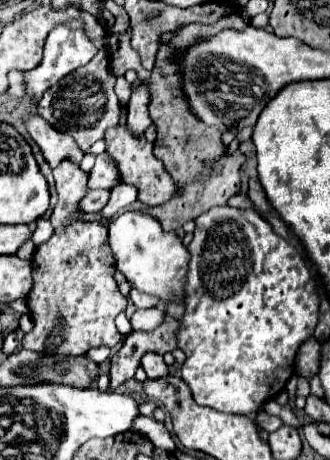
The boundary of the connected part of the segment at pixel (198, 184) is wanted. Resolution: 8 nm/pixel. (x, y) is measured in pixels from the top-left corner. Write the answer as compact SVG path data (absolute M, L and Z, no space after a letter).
M161 44L157 52L155 68L151 70L151 78L147 80L147 90L151 96L149 116L153 116L153 124L157 126L153 152L157 158L161 158L175 184L181 188L181 194L175 196L173 202L155 208L145 208L143 212L149 212L149 216L157 216L165 230L177 230L185 222L205 214L209 208L223 206L229 196L237 194L241 182L239 168L245 158L239 152L225 156L225 146L221 144L219 128L201 124L189 112L189 108L185 108L185 96L181 96L181 76L177 66L171 62L169 48L165 44Z

